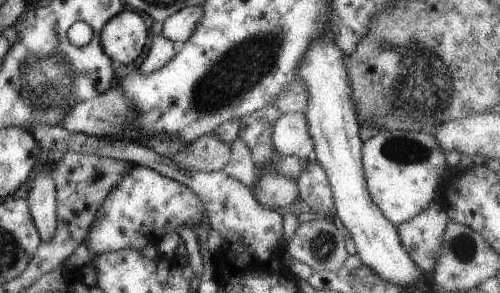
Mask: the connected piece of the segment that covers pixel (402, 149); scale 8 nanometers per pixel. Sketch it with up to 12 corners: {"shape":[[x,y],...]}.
{"shape":[[382,128],[364,142],[372,201],[396,226],[450,171],[433,135]]}

